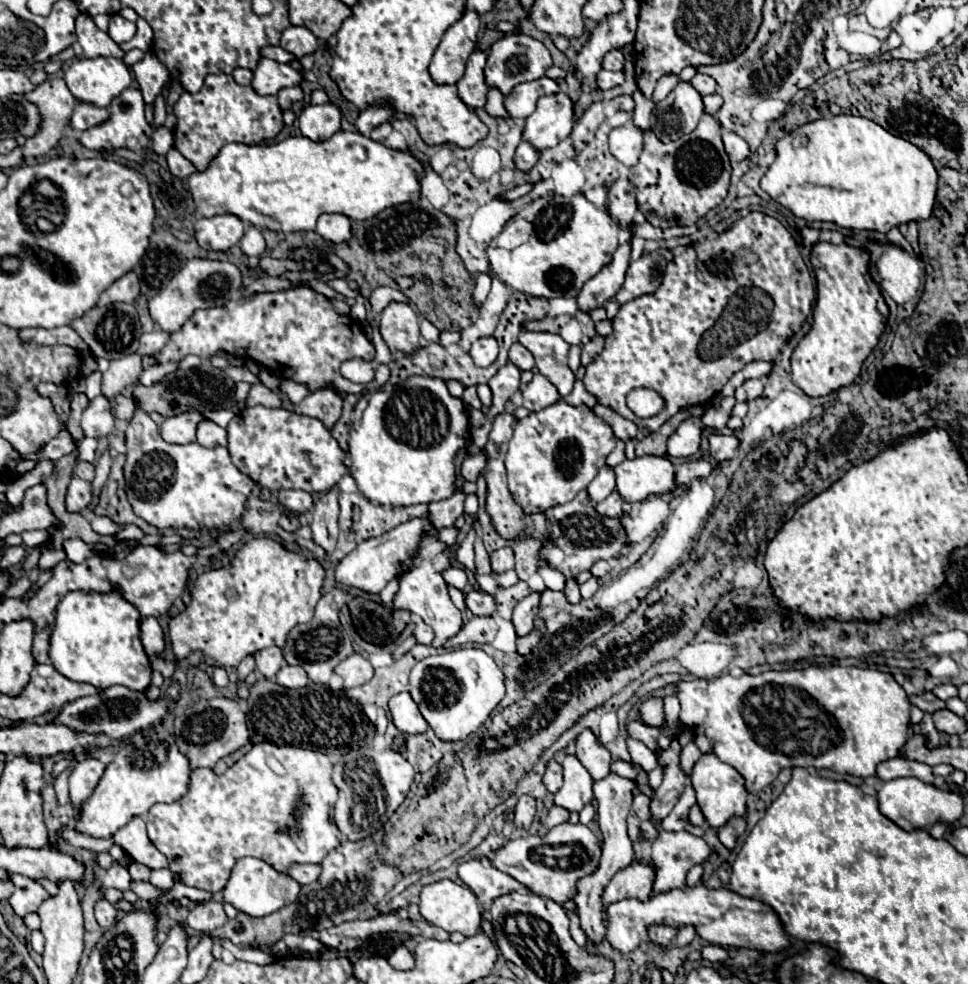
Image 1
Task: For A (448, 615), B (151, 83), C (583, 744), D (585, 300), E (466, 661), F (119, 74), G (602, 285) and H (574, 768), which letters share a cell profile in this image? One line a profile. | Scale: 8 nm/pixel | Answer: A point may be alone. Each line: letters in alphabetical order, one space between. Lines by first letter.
A
B
C
D G
E
F
H

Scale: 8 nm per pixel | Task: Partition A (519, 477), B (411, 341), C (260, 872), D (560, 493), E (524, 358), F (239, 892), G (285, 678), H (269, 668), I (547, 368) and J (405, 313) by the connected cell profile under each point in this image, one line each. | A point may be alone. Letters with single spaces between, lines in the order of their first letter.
A D
B J
C F
E
G
H
I

